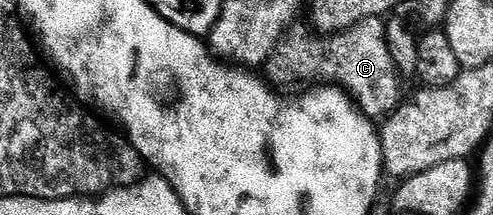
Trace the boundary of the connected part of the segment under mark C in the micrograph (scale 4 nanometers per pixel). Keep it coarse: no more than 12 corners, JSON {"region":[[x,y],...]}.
{"region":[[368,16],[337,44],[337,84],[370,118],[403,100],[385,41],[386,21]]}

